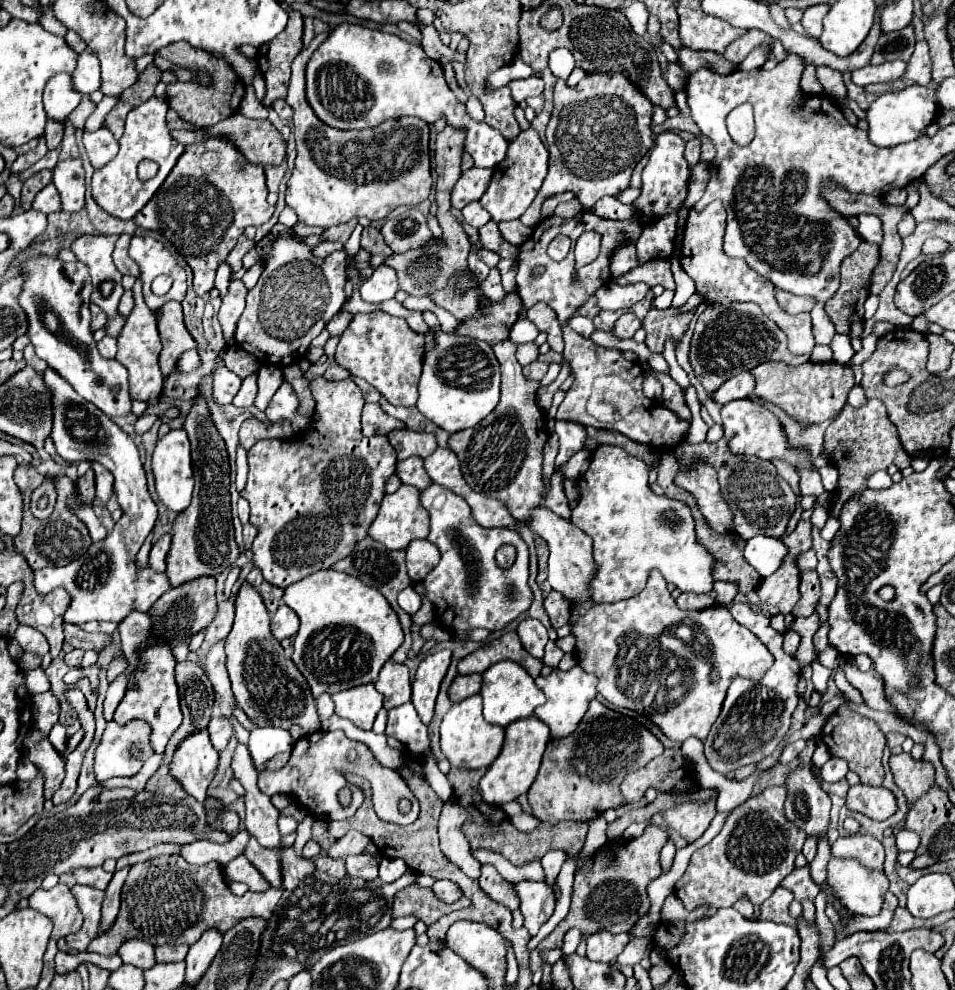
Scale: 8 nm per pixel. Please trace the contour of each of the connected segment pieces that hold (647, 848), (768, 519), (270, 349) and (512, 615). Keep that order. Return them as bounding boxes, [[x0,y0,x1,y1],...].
[[540,825,668,949],[674,437,796,539],[234,237,346,367],[420,483,532,639]]

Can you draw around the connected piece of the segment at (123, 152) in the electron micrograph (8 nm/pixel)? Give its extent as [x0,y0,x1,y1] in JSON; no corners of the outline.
[92,96,184,219]

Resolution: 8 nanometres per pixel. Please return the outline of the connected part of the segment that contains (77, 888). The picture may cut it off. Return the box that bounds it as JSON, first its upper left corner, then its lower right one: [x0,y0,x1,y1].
[66,885,104,951]

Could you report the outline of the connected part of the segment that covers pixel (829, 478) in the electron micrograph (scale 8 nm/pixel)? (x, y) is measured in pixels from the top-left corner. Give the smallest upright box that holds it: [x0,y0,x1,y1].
[818,465,838,491]

